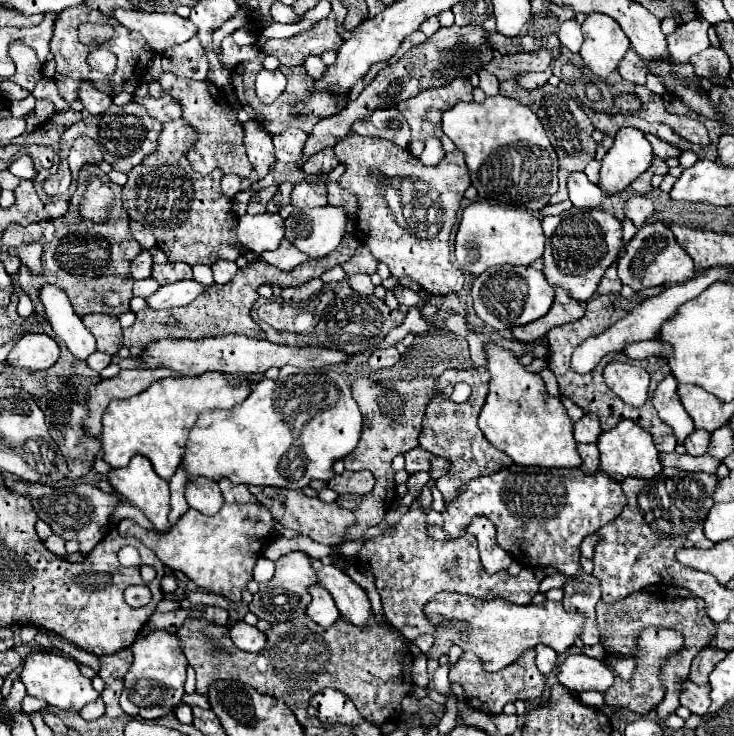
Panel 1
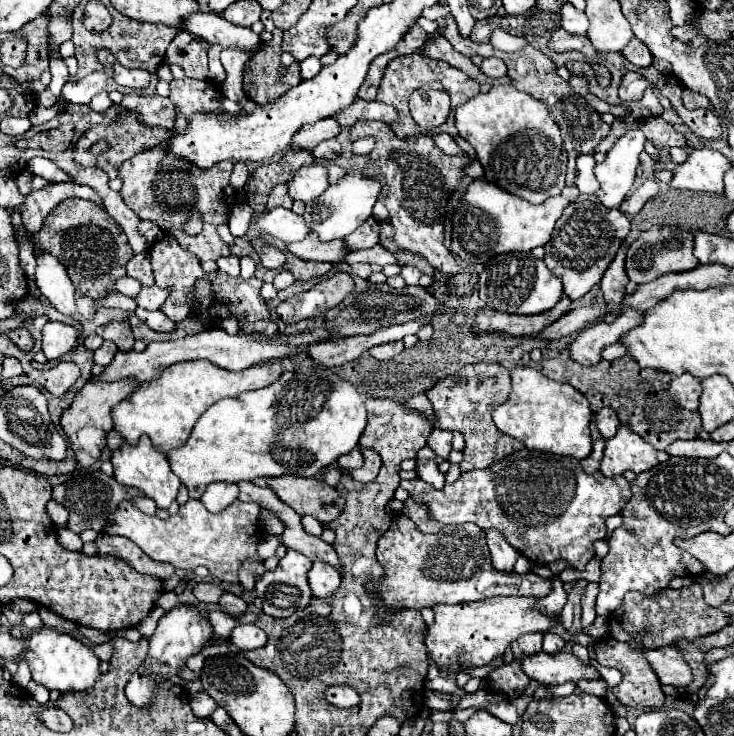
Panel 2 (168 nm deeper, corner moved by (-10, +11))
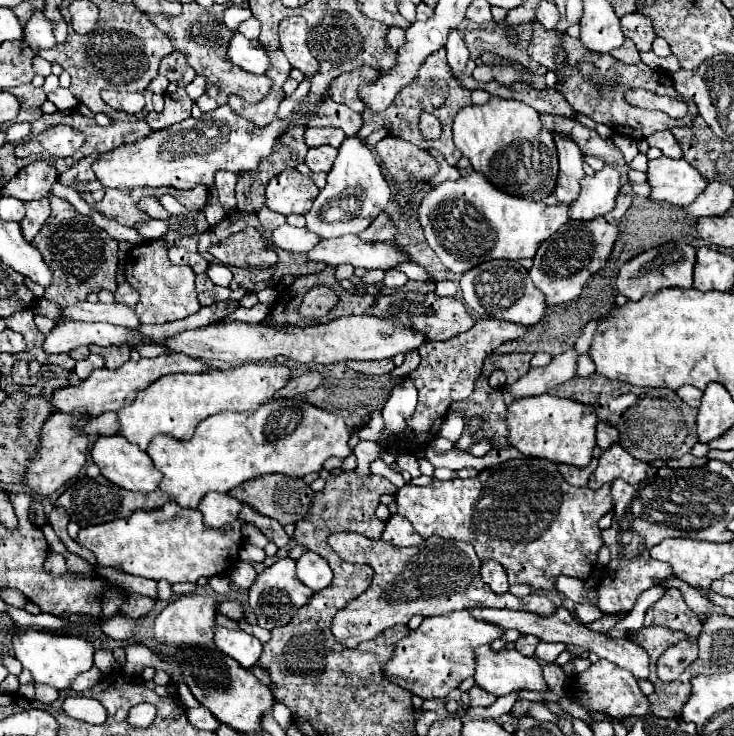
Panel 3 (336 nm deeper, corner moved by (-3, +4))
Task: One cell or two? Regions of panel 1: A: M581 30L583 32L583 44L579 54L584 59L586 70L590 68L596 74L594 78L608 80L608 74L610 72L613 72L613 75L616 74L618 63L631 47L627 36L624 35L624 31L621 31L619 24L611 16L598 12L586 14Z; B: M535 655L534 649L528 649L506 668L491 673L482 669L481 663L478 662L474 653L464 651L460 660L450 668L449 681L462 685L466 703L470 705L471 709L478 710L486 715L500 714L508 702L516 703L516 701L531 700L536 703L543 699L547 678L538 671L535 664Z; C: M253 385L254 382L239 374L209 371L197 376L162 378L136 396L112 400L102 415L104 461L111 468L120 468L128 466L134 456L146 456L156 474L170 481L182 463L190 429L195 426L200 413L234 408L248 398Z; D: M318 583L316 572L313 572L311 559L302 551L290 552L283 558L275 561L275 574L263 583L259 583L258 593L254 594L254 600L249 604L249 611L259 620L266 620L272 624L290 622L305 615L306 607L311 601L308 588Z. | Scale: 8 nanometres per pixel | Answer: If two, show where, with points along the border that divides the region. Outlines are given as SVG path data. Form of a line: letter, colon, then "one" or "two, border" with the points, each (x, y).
A: one
B: one
C: one
D: one

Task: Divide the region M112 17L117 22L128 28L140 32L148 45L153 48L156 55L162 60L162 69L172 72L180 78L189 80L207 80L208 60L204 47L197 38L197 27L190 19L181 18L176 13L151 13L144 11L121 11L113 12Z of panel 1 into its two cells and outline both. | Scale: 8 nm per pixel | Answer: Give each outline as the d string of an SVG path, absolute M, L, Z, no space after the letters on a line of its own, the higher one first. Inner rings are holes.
M116 10L112 17L128 30L140 32L156 55L197 37L195 24L176 13Z
M197 37L157 55L162 60L161 65L165 72L172 72L175 76L189 80L207 80L209 66L206 51Z

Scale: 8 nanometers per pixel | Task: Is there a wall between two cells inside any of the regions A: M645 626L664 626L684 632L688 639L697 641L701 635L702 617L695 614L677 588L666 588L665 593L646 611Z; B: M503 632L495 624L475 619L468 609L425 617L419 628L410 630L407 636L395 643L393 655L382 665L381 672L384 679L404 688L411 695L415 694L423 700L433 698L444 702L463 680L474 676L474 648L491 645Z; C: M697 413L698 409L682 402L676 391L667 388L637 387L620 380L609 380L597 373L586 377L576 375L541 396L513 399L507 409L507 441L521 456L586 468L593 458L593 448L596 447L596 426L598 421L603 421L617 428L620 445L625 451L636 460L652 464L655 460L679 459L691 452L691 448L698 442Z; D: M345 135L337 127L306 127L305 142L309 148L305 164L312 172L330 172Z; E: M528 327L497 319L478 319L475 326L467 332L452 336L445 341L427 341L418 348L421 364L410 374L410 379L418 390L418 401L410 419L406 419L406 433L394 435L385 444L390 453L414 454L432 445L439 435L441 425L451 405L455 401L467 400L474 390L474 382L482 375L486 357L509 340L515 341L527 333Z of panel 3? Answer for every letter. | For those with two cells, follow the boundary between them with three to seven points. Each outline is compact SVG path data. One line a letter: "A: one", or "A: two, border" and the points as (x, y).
A: one
B: one
C: two, border (547, 393), (590, 405), (599, 420)
D: two, border (309, 148), (323, 144), (338, 148)
E: one

